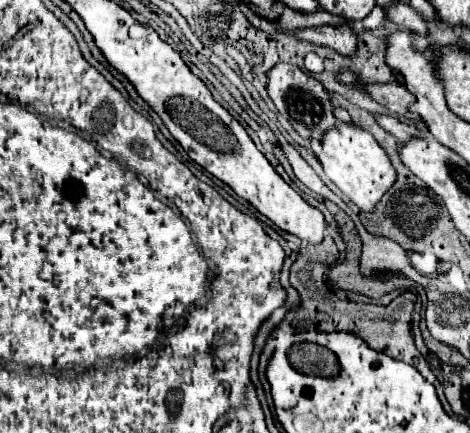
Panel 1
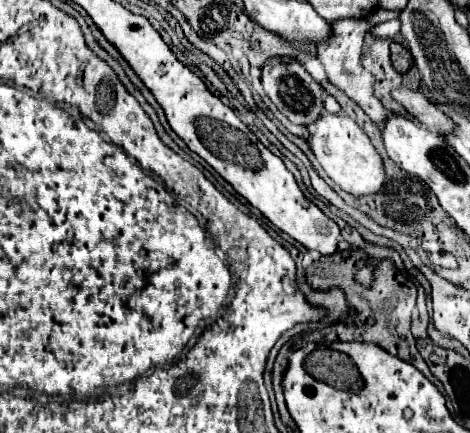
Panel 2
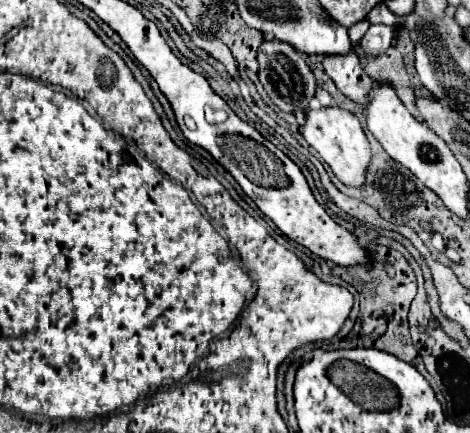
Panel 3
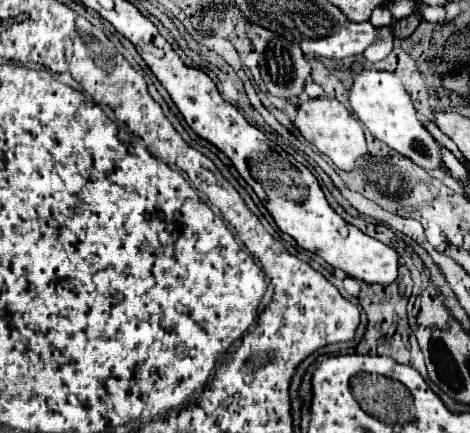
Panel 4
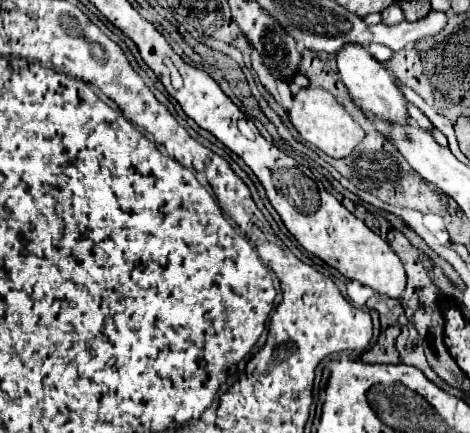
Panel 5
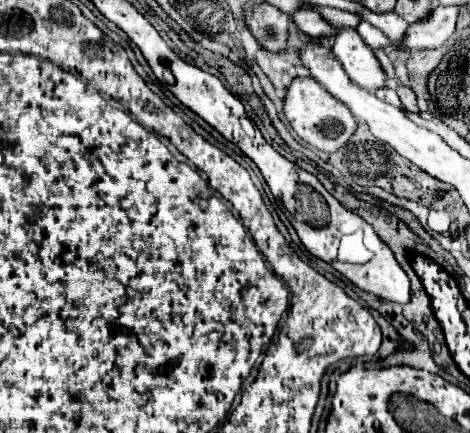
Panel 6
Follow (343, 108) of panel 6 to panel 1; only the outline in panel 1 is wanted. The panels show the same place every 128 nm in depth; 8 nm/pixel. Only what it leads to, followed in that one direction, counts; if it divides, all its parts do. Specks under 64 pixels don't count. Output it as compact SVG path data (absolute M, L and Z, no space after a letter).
M338 122L334 128L326 130L322 136L322 152L318 154L318 160L326 172L326 176L346 194L360 210L370 212L374 204L382 198L382 194L394 184L396 170L392 168L386 152L380 148L376 138L346 122Z

